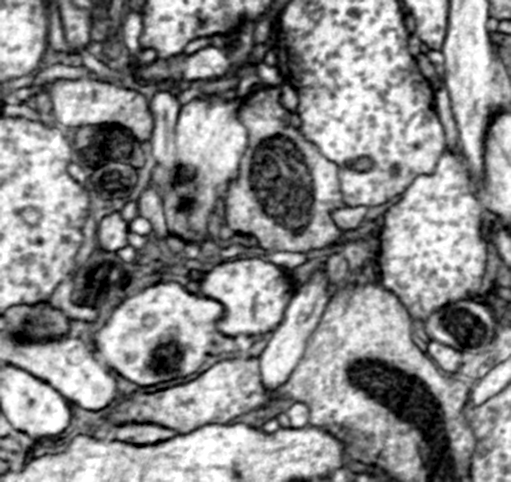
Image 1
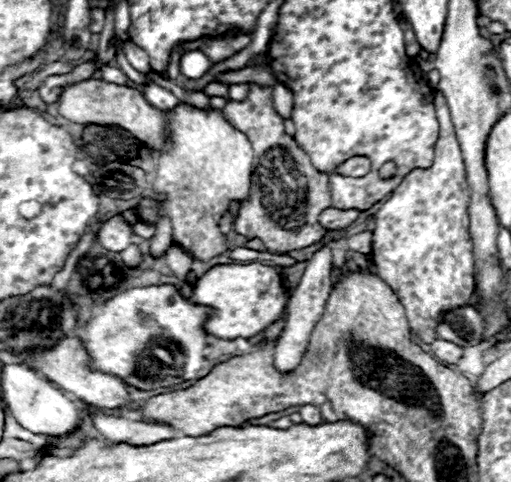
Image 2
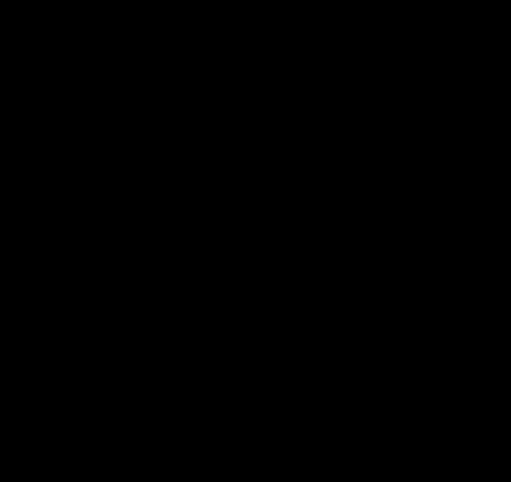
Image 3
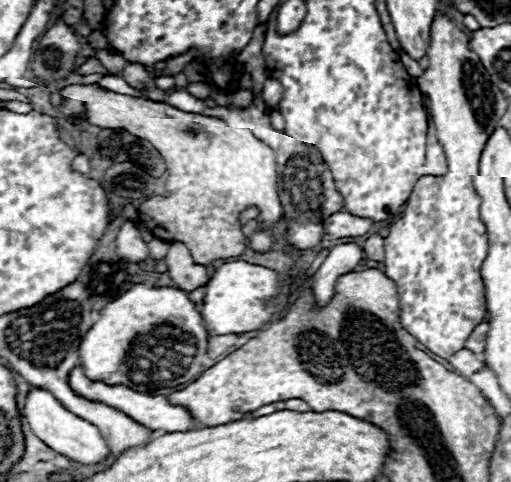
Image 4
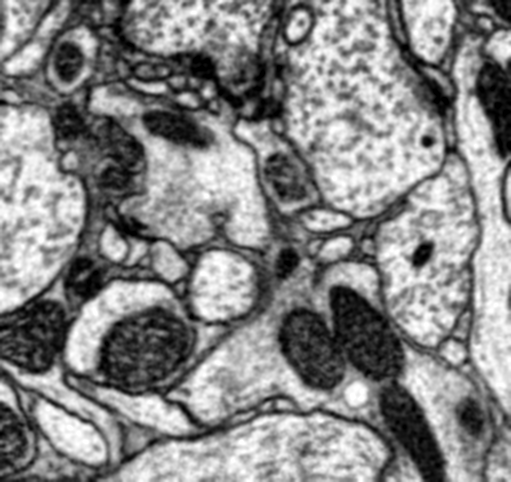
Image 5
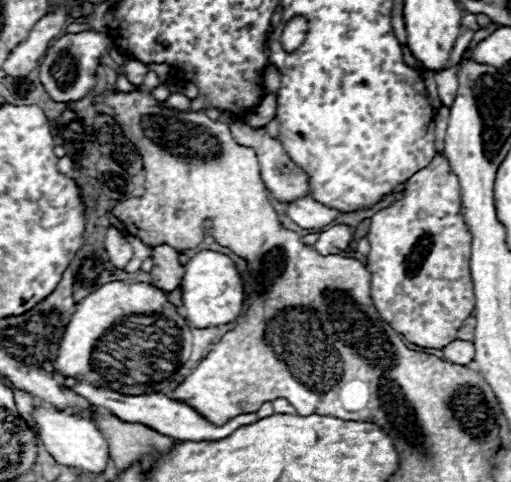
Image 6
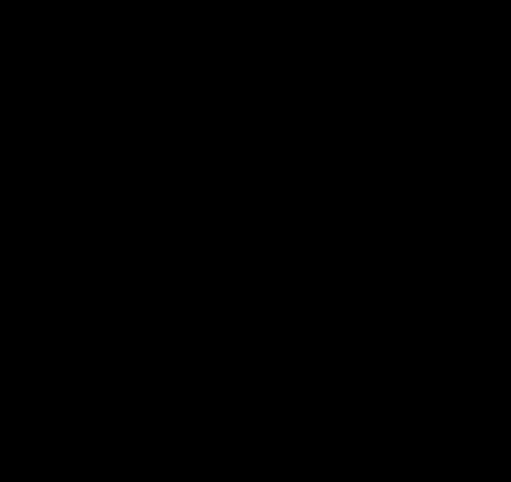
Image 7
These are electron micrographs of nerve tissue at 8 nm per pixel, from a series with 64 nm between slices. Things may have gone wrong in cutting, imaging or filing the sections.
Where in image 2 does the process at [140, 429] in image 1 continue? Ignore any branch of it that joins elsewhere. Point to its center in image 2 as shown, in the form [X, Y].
[117, 430]

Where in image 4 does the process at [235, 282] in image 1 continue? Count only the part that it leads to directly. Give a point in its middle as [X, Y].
[240, 297]

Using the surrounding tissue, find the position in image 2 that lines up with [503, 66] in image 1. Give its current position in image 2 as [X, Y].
[499, 65]

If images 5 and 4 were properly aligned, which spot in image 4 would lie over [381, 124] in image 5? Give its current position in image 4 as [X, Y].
[368, 116]

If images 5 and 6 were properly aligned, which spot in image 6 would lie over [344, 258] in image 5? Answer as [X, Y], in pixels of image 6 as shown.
[337, 255]

